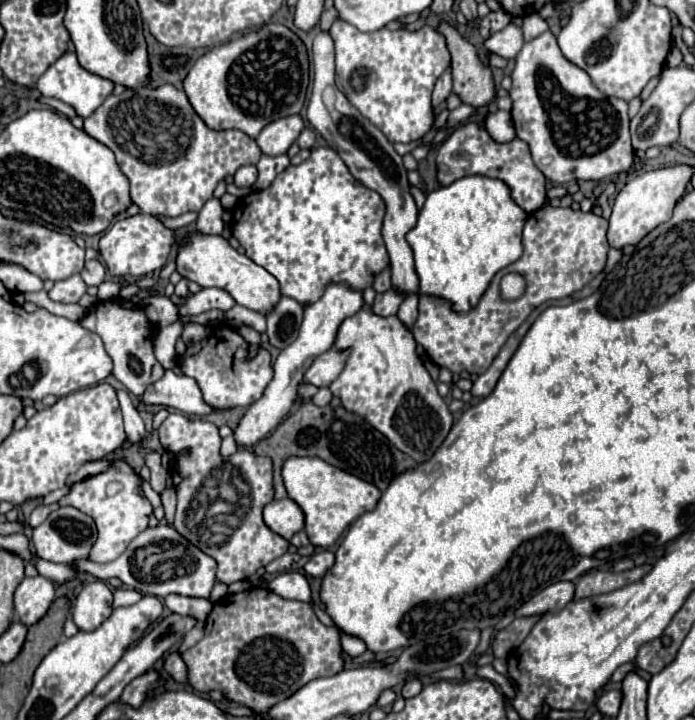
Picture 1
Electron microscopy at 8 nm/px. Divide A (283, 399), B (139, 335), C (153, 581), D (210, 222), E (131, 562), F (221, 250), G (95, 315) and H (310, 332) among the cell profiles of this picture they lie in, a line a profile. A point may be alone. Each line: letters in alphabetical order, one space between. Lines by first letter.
A H
B G
C E
D
F

